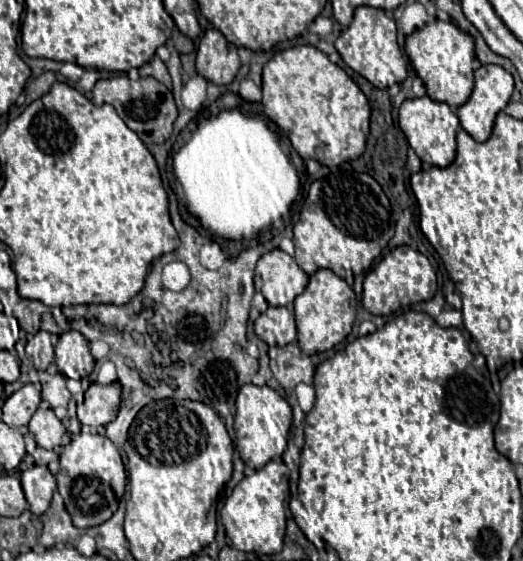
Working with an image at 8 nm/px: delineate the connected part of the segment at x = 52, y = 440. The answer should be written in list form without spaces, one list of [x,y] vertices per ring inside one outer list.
[[[38,407],[36,413],[32,415],[28,429],[32,431],[38,447],[44,449],[54,449],[60,445],[62,435],[66,433],[64,425],[60,423],[60,419],[54,415],[54,411],[50,407]]]

